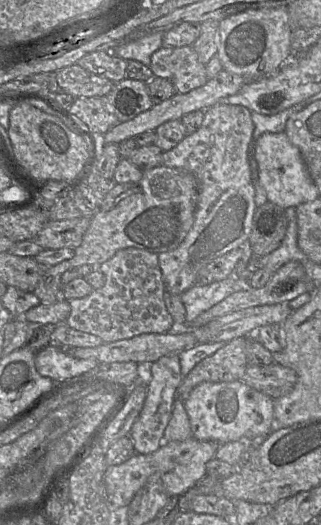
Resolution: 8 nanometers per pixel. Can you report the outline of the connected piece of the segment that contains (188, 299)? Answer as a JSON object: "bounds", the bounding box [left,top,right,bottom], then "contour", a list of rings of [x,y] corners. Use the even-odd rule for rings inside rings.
{"bounds":[181,273,247,322],"contour":[[[234,273],[222,281],[209,285],[193,285],[181,295],[186,310],[186,322],[192,322],[229,295],[244,288],[247,283],[247,280],[241,279]]]}

